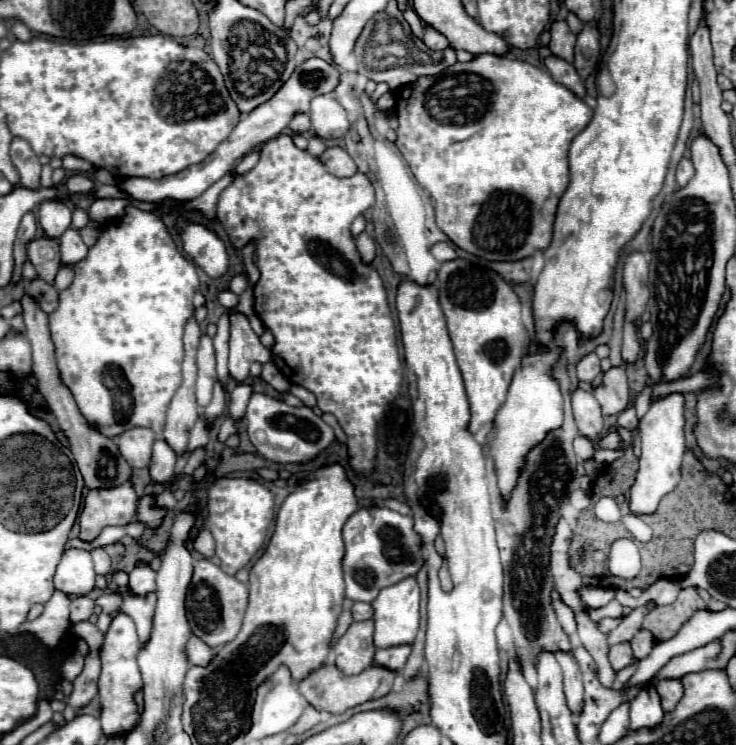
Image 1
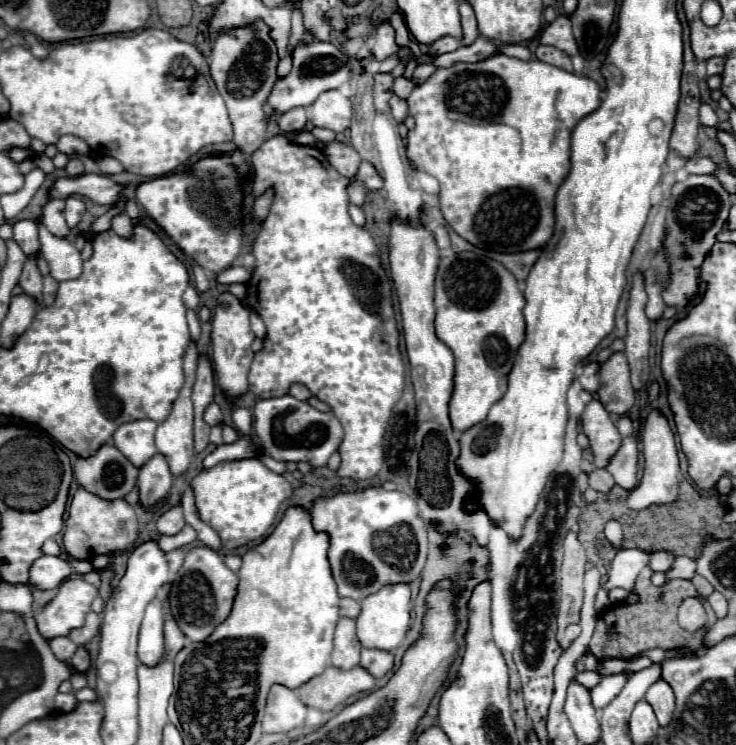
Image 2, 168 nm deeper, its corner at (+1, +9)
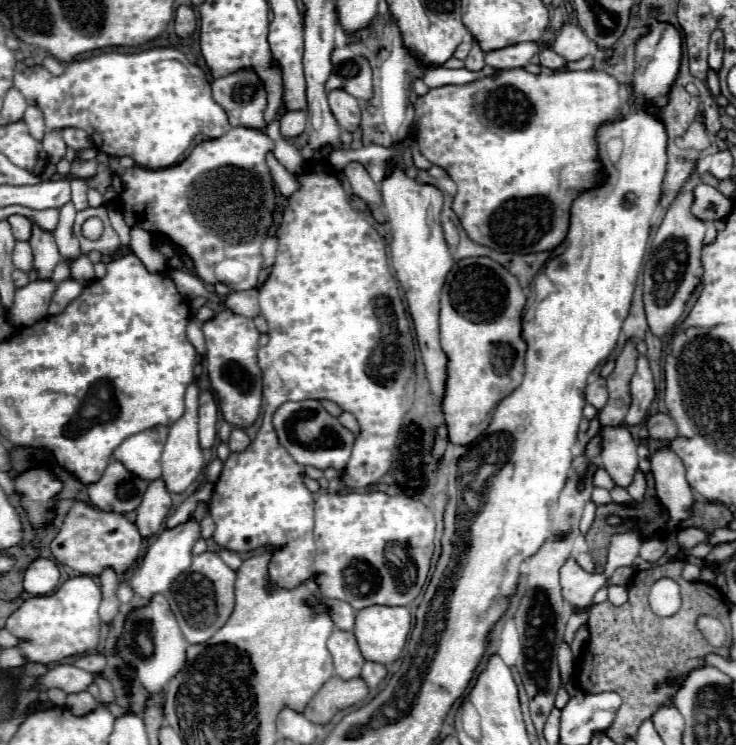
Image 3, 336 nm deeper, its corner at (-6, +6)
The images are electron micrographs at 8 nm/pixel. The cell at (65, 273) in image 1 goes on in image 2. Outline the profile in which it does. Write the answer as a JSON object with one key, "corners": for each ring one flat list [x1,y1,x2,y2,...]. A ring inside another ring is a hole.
{"corners":[[37,222,37,228,39,228,41,256,49,262,51,276,57,282,73,280,73,278,81,276,81,272,83,272,83,258,81,258,79,250,73,246,73,242,67,240,67,238,65,240,57,240,57,236,47,232,43,222]]}

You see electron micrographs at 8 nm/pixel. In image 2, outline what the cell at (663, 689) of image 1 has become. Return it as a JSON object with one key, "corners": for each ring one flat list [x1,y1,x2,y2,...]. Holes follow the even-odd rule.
{"corners":[[657,680,645,694,645,700,651,704,659,726,667,726,673,718,675,710,675,696,671,686,665,680]]}

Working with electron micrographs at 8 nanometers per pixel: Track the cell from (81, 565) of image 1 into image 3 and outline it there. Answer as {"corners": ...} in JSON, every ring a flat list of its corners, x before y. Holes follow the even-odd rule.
{"corners":[[38,557,24,571,24,589,30,595,50,595,60,583,60,569,54,559]]}

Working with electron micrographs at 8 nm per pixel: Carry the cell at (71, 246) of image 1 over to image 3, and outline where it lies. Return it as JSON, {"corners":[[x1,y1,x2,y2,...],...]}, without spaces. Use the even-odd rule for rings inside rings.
{"corners":[[74,179,74,181,70,181,70,183,72,183,72,203,74,203,76,211,88,209,88,199,86,199,88,185,86,185,82,179]]}

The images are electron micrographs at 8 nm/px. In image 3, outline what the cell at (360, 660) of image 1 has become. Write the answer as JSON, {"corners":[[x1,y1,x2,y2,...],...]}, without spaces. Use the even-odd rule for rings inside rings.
{"corners":[[334,629,334,633,328,639,328,649,334,657,334,667,336,667,338,677,352,679,352,677,360,675,366,659,362,657,360,647,358,647,352,631]]}

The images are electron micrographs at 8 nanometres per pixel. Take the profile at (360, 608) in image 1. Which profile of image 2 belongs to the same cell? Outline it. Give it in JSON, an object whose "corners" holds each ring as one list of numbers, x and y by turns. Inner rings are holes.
{"corners":[[341,598,341,602,339,602,339,614,341,616,345,616,345,618,357,618,359,610,361,610,359,602,349,600,349,598]]}

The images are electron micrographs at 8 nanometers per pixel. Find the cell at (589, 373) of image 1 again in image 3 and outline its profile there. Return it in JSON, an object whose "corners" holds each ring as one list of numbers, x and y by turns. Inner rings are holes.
{"corners":[[596,377,594,381,588,383,586,387,586,401,590,405,594,405,596,409,602,409,608,401,608,391,606,391,606,379,604,377]]}

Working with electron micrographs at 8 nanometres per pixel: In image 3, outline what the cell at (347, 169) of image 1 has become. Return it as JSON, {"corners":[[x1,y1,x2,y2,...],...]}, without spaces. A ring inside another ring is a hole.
{"corners":[[352,161,352,163,348,163,348,165,342,169,342,173,344,173,346,179,350,181,354,195,358,195,358,197,362,197,364,201,368,201,374,219,382,223,382,221,384,221,384,209,382,209,380,187,370,179,368,171,364,169,364,165]]}

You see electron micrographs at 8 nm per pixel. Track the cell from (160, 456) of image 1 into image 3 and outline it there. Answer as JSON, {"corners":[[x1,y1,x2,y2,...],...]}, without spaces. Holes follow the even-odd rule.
{"corners":[[162,479,150,481,150,485,144,493,144,499,142,499,140,507,136,509,136,513,138,513,136,525,140,529,140,535,152,537,154,533,158,533,170,507,172,507,172,499,170,499,170,491,166,489,166,483]]}

